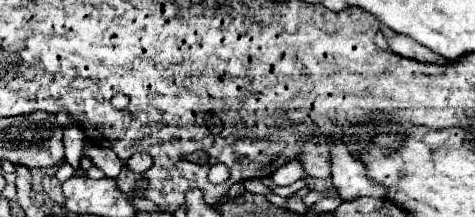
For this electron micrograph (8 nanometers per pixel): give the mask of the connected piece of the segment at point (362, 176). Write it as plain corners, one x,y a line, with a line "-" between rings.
342,145
332,147
332,153
332,183
344,201
362,195
386,197
386,187
368,177
368,169
362,161
356,161

